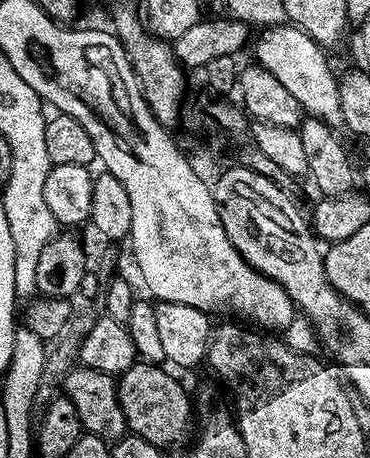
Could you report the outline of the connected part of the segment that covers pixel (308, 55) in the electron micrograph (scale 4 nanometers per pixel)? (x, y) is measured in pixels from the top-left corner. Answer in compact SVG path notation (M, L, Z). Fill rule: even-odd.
M292 25L268 26L260 33L262 34L255 47L256 62L279 79L283 89L287 89L287 93L295 97L302 112L308 113L312 118L320 119L330 128L340 128L342 122L337 88L338 76L333 75L332 69L329 68L329 63L325 60L326 52L321 44L316 43L305 31L300 31Z

